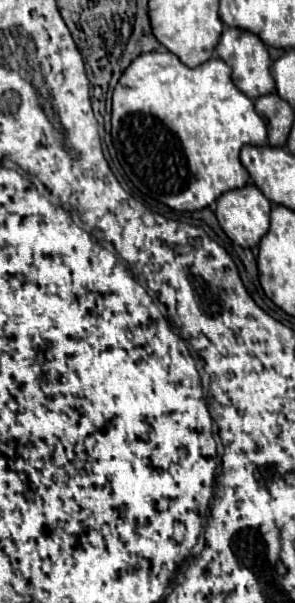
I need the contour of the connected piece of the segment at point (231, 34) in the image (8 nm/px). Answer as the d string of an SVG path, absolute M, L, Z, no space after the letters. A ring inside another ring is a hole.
M228 28L222 32L222 38L216 46L216 54L226 62L230 64L232 68L232 80L234 80L234 86L238 90L242 90L246 96L250 96L252 100L256 100L258 96L266 96L266 94L272 94L276 92L274 88L274 78L270 74L270 56L268 56L268 50L266 46L262 44L262 40L258 36L254 36L252 32L246 32L246 30L238 30L238 28Z

